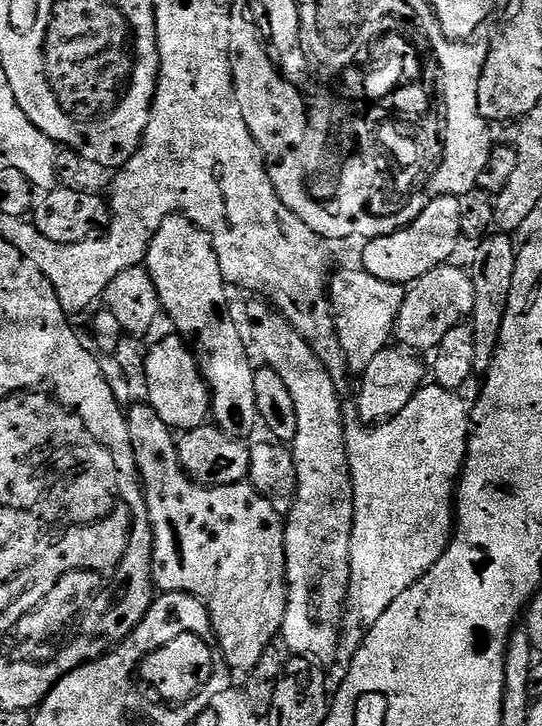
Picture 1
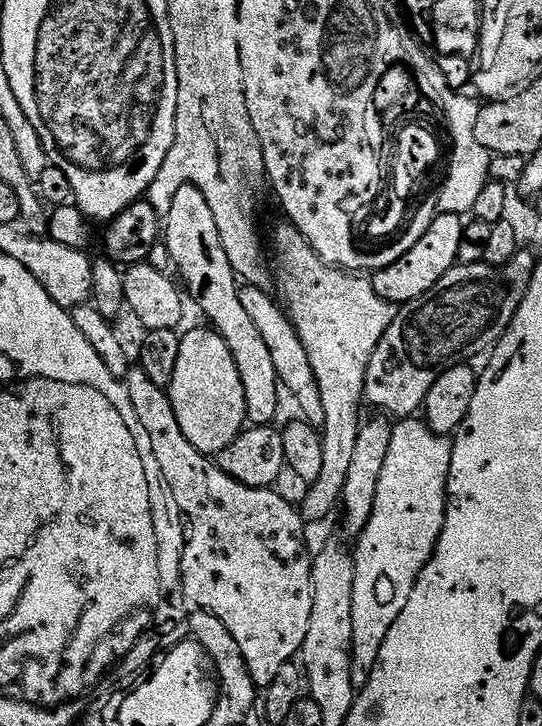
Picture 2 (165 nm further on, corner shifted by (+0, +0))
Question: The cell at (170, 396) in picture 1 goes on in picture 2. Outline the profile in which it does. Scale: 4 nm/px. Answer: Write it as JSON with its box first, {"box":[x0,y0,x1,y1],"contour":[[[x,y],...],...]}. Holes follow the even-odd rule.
{"box":[166,327,248,458],"contour":[[[203,327],[192,328],[180,336],[173,378],[166,391],[174,406],[174,418],[178,418],[182,434],[186,434],[186,442],[212,458],[244,431],[248,411],[242,378],[238,374],[234,354],[230,354],[230,346],[226,346],[219,332]]]}

